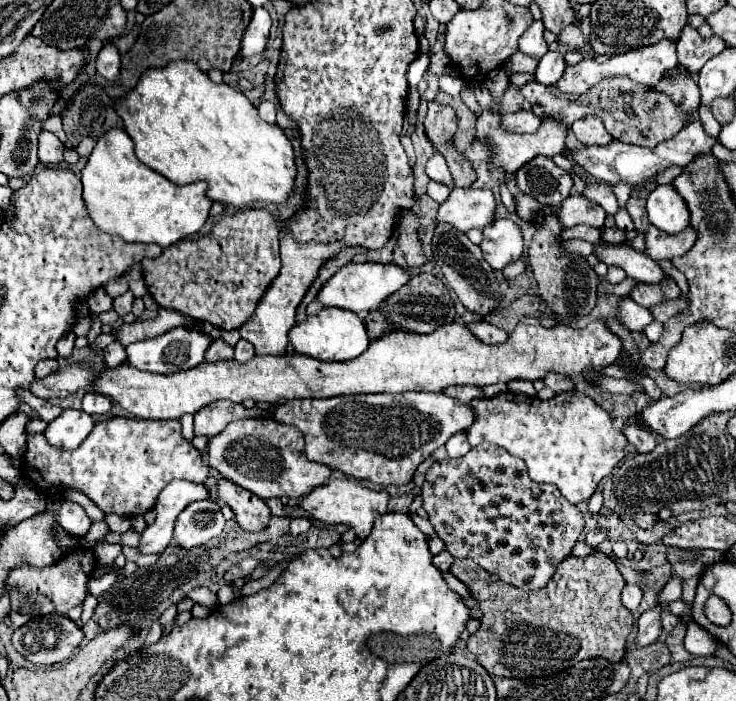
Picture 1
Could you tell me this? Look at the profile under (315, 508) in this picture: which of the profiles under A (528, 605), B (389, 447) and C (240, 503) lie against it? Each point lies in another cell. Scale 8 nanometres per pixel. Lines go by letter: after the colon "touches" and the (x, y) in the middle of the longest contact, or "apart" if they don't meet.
A: apart
B: touches (355, 478)
C: apart

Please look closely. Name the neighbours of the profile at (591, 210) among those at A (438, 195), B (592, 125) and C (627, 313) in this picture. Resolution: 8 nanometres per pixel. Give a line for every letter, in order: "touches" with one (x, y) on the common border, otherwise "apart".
A: apart
B: apart
C: apart

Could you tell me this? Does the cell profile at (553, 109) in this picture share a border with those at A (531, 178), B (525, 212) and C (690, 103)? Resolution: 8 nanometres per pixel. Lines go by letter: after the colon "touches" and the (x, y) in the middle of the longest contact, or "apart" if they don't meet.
A: apart
B: apart
C: touches (672, 101)

